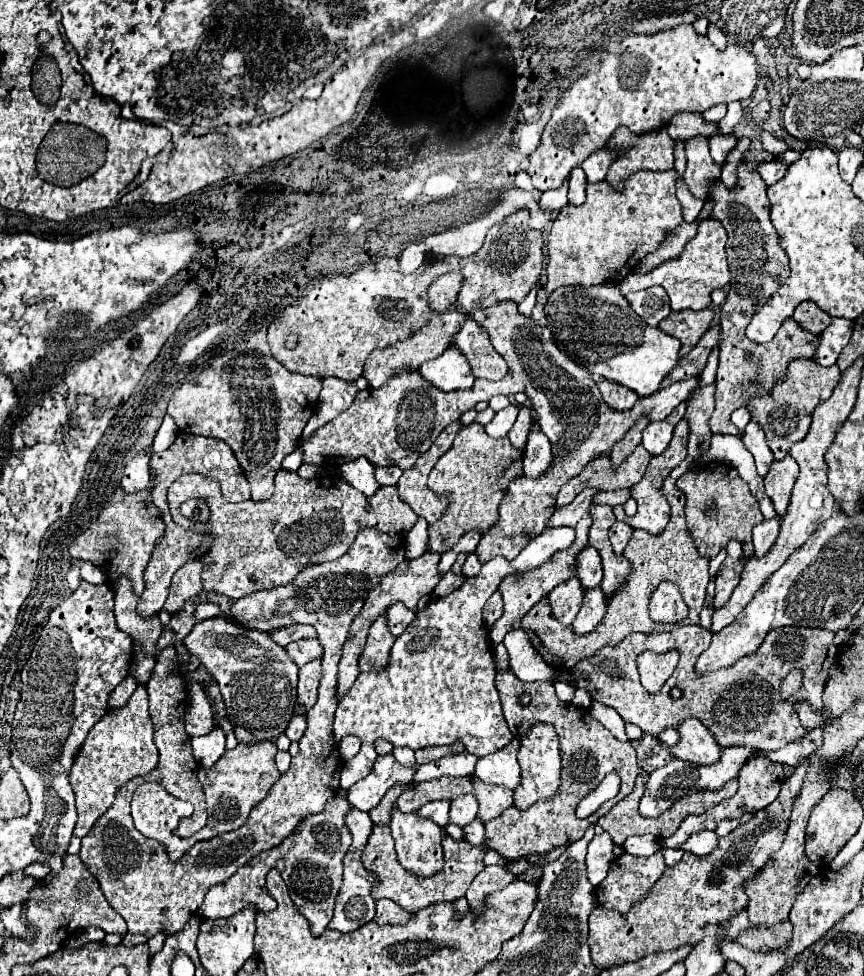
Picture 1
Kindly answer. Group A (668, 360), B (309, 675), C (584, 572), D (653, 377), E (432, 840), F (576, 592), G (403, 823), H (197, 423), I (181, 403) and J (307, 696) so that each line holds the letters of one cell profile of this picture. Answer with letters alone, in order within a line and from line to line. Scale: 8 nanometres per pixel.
A D
B J
C
E G
F
H I

